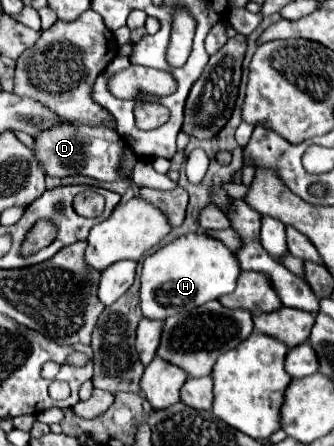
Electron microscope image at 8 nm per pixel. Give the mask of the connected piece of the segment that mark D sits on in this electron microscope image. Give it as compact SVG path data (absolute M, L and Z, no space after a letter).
M58 123L56 127L42 131L36 137L34 153L40 165L44 167L46 175L52 175L52 177L88 175L98 181L116 181L120 179L118 165L122 161L124 149L122 149L122 139L118 143L118 133L108 127L102 127L102 125L88 127L82 123Z

